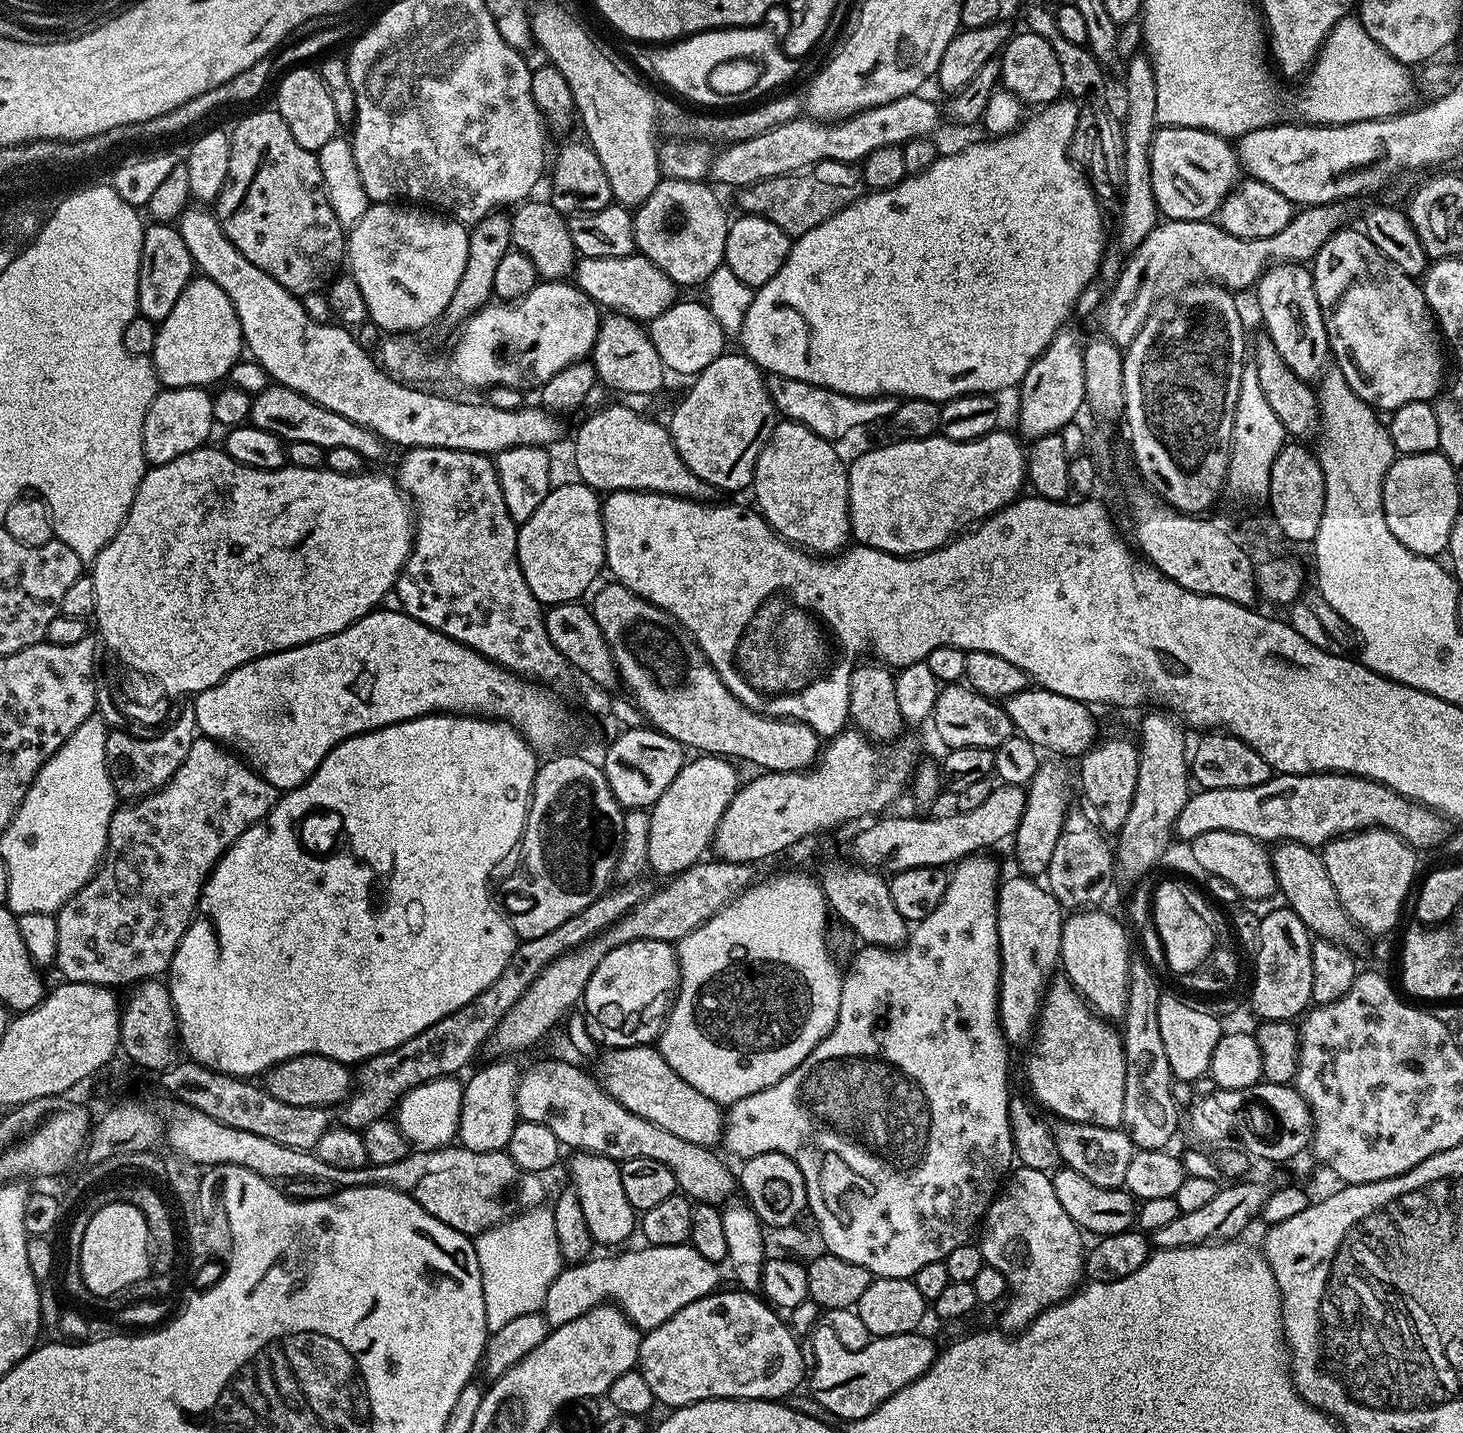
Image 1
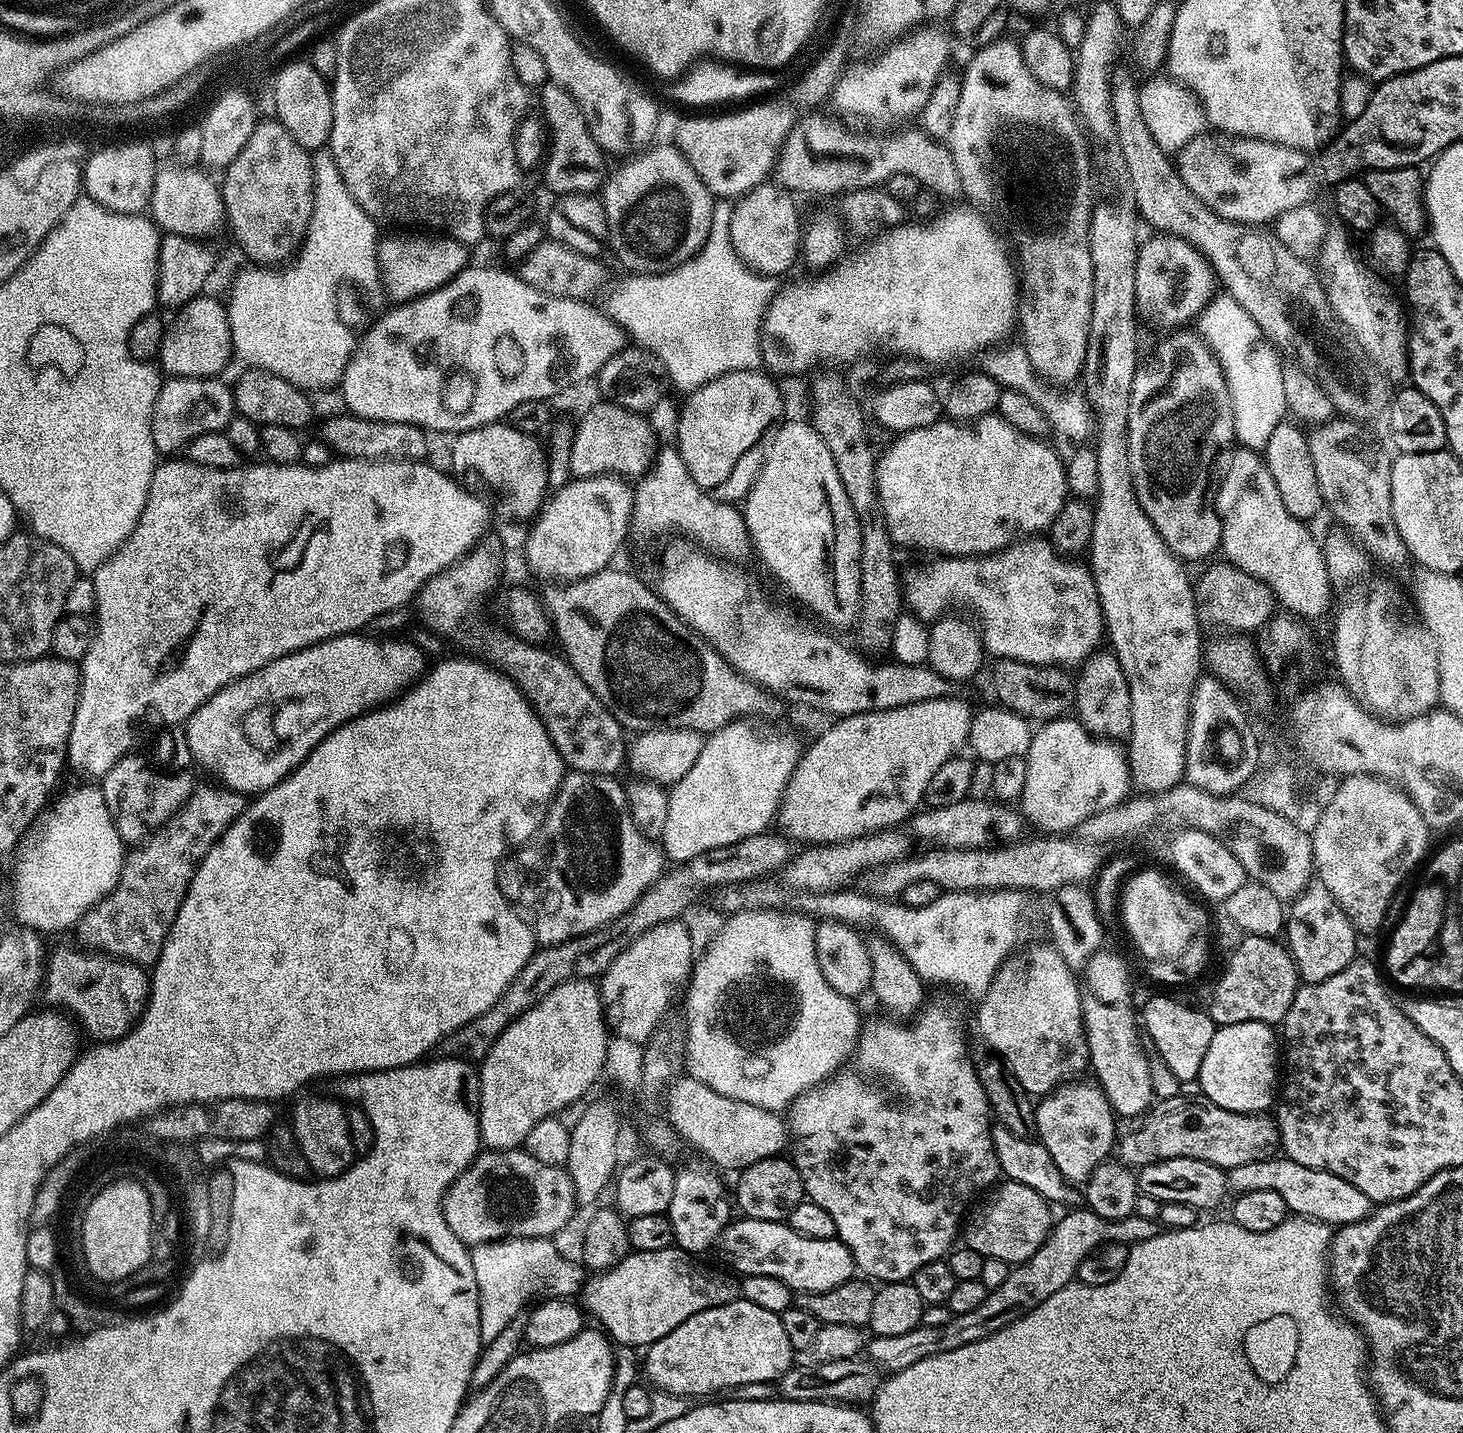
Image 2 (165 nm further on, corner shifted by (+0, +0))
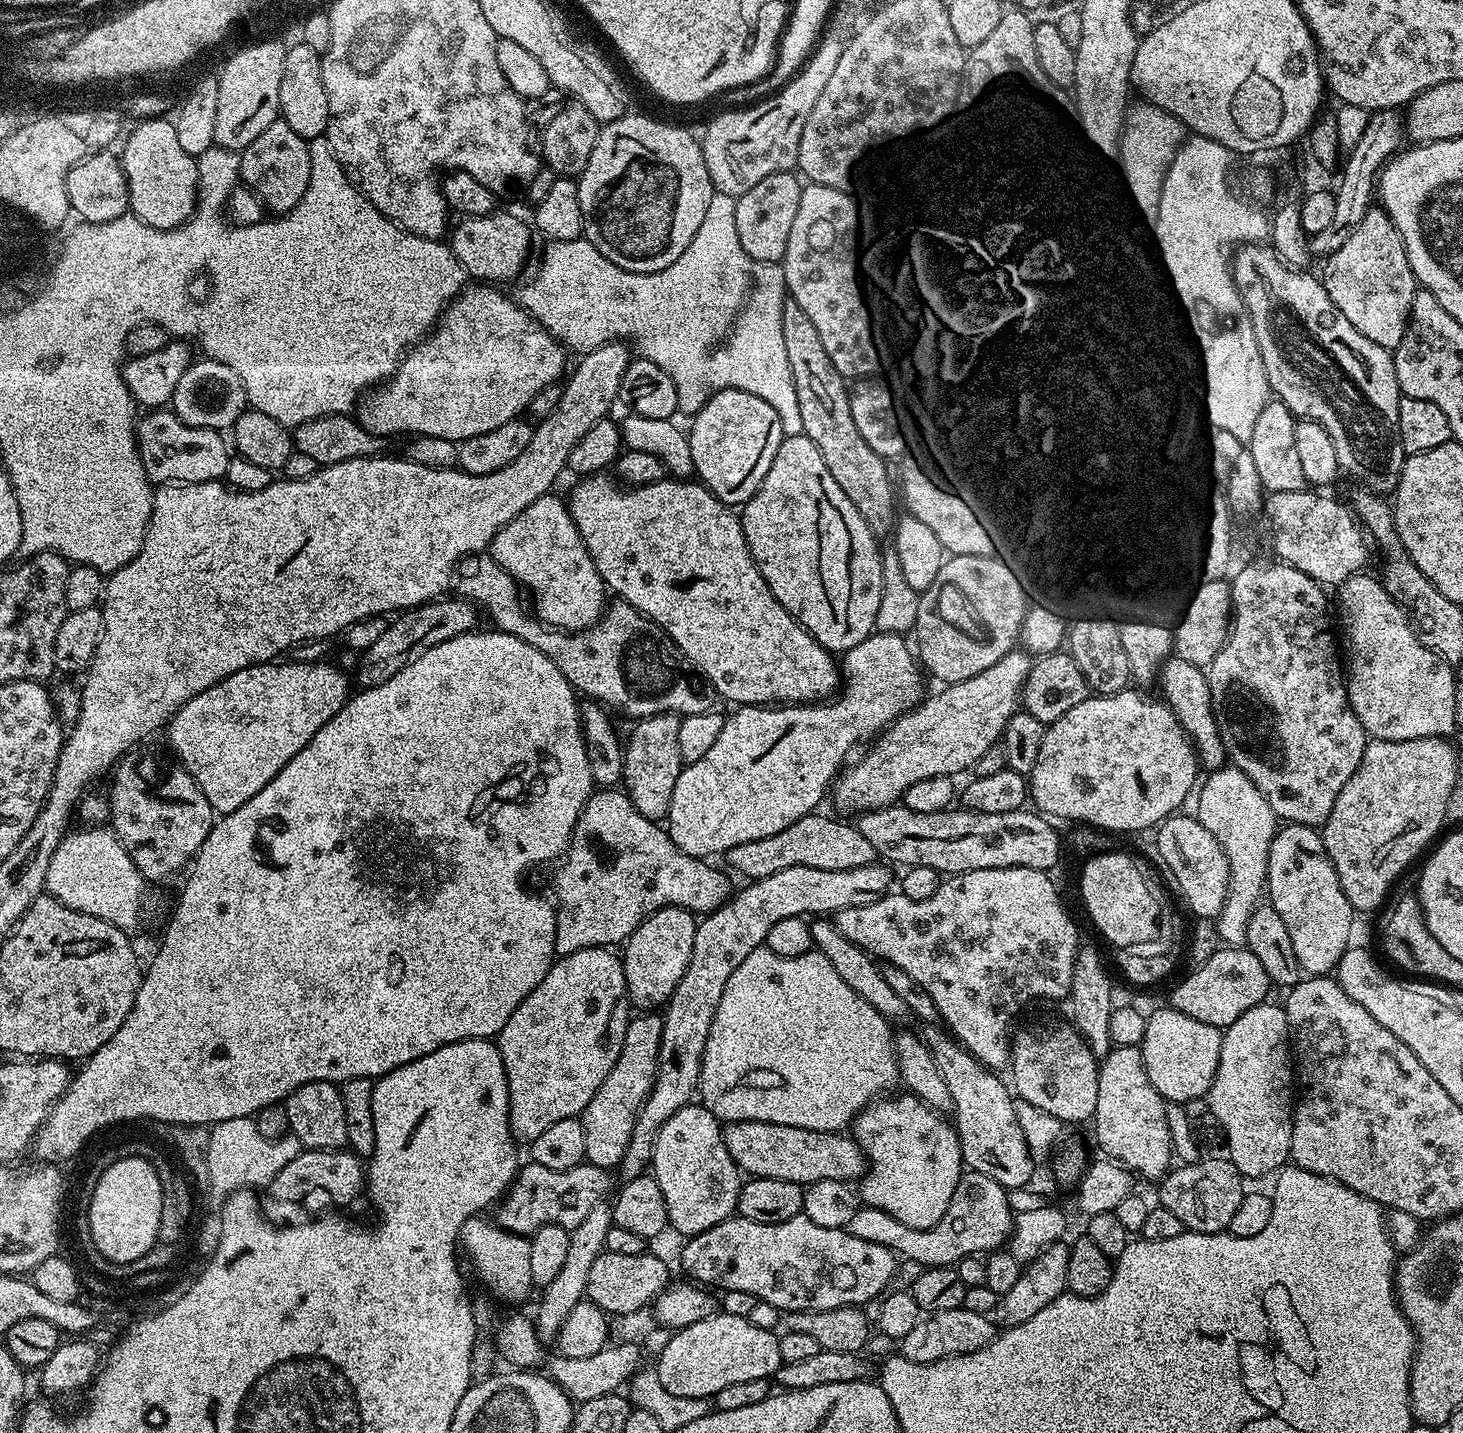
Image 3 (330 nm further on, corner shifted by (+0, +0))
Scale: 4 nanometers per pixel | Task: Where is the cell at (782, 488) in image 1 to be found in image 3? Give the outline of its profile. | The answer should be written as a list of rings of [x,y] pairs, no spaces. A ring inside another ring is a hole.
[[[808,436],[784,437],[774,462],[770,462],[770,470],[766,470],[766,478],[743,505],[740,524],[766,586],[818,643],[833,654],[843,654],[873,635],[882,597],[882,552],[876,549],[878,540],[870,526],[866,526],[854,502],[846,498],[842,486],[834,482],[826,462],[822,462],[822,454],[818,454],[818,446]]]

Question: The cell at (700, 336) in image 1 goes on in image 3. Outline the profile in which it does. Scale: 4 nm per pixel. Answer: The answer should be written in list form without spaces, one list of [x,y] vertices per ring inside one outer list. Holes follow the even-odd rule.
[[[468,286],[449,303],[443,316],[436,321],[436,327],[405,352],[396,373],[359,401],[354,416],[361,427],[385,438],[392,438],[399,432],[412,432],[413,437],[433,436],[459,442],[498,430],[498,426],[517,419],[544,387],[555,385],[559,376],[565,375],[564,345],[519,302],[503,296],[496,288],[499,287]]]

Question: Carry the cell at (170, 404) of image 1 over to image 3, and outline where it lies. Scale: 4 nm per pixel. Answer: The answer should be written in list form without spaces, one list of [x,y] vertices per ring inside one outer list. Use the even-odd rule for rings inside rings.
[[[205,358],[197,359],[178,378],[178,386],[174,386],[174,394],[170,401],[171,411],[176,417],[190,426],[214,428],[217,430],[231,429],[236,420],[249,407],[248,395],[244,389],[244,380],[230,370],[222,362]]]

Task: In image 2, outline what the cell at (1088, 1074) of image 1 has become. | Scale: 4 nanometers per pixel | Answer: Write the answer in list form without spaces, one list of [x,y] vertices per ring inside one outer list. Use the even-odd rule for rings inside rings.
[[[1095,1082],[1082,1083],[1063,1084],[1036,1104],[1035,1135],[1050,1150],[1054,1166],[1058,1166],[1064,1179],[1073,1186],[1083,1185],[1093,1170],[1111,1157],[1108,1156],[1111,1152],[1113,1155],[1118,1144],[1118,1117],[1106,1094]]]

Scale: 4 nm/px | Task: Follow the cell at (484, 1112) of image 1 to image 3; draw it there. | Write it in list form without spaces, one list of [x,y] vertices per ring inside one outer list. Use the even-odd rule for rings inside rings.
[[[611,947],[583,948],[552,961],[542,982],[510,1014],[502,1026],[498,1047],[502,1066],[506,1066],[508,1083],[508,1121],[513,1137],[520,1142],[531,1142],[562,1118],[577,1118],[594,1098],[594,1090],[602,1086],[602,1078],[610,1074],[618,1054],[622,1054],[622,1038],[630,1019],[630,1005],[626,990],[624,962]]]

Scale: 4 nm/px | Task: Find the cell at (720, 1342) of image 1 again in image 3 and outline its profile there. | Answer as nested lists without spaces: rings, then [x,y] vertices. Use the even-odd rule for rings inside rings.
[[[717,1311],[715,1315],[708,1318],[702,1319],[699,1324],[687,1325],[683,1330],[673,1331],[670,1342],[667,1343],[666,1348],[658,1355],[658,1362],[655,1365],[657,1370],[658,1378],[661,1379],[662,1386],[670,1393],[676,1394],[679,1397],[687,1398],[698,1398],[698,1399],[709,1399],[715,1398],[718,1394],[718,1390],[723,1390],[725,1386],[730,1386],[734,1382],[754,1382],[755,1380],[768,1380],[769,1378],[775,1377],[776,1371],[780,1369],[782,1363],[780,1359],[780,1351],[778,1350],[778,1342],[780,1336],[770,1329],[760,1329],[754,1324],[747,1316],[735,1316],[734,1314],[726,1314],[724,1311]]]

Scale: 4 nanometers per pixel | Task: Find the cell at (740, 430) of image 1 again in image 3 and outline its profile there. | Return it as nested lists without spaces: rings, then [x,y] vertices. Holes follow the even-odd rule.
[[[723,388],[697,410],[690,424],[692,429],[689,427],[686,435],[699,483],[709,488],[723,504],[747,504],[762,478],[766,478],[766,470],[770,470],[770,462],[774,462],[774,454],[778,454],[778,446],[784,441],[784,427],[774,406],[762,402],[758,394]]]

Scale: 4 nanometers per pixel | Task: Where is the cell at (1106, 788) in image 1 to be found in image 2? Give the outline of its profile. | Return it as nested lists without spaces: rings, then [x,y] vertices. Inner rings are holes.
[[[1097,650],[1079,665],[1080,676],[1075,677],[1076,703],[1075,719],[1091,736],[1107,738],[1113,742],[1127,741],[1132,729],[1130,714],[1130,686],[1126,682],[1126,674],[1118,662],[1115,652]]]

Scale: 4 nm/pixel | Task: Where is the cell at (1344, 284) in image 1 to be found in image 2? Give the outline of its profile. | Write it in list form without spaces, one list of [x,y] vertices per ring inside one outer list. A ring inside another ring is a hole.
[[[1342,226],[1337,227],[1329,227],[1328,234],[1316,257],[1320,283],[1327,294],[1331,310],[1340,324],[1348,329],[1349,335],[1355,343],[1371,358],[1372,364],[1388,381],[1396,382],[1396,380],[1405,379],[1408,376],[1408,330],[1410,327],[1405,309],[1402,307],[1401,301],[1400,304],[1396,301],[1391,290],[1382,284],[1380,280],[1382,278],[1368,264],[1367,267],[1356,254],[1350,244],[1349,231]]]

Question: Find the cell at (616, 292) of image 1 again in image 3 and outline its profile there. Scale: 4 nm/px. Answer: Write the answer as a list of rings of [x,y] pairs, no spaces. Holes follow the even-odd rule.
[[[497,210],[485,216],[466,216],[459,222],[460,225],[453,227],[450,232],[450,247],[458,262],[468,273],[469,277],[476,282],[500,282],[496,280],[512,280],[524,268],[528,260],[528,251],[532,248],[533,229],[527,219],[519,220],[508,212]]]

